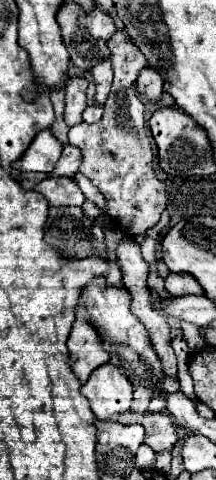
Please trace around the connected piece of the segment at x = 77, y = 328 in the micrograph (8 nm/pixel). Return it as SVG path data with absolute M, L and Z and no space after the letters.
M77 306L77 318L67 340L69 364L73 374L81 384L85 384L91 372L109 362L109 354L101 348L101 338L97 330L85 320L85 306Z

